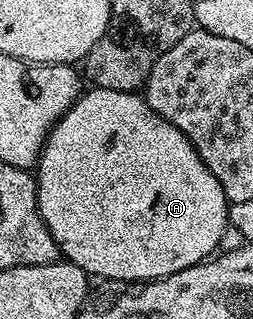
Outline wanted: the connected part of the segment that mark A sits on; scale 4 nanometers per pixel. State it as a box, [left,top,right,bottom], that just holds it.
[35,87,230,285]

